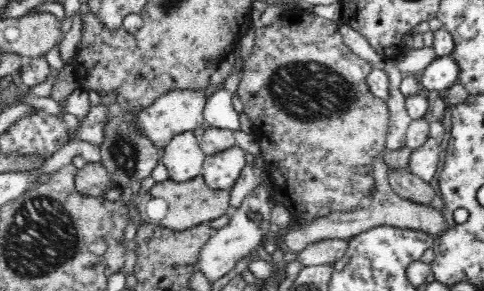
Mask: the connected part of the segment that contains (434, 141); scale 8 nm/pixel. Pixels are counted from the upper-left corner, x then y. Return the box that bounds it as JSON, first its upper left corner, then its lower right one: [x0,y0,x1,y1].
[409,120,446,184]

